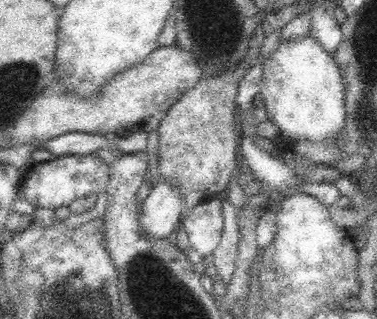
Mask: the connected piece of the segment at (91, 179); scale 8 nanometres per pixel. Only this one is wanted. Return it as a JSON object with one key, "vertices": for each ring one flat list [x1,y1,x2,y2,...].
{"vertices":[[95,154,59,156,49,162,37,160,31,165,22,176,18,191,35,208,41,206,54,210,59,206,69,206,72,200,87,194,104,192,108,178,108,164]]}

